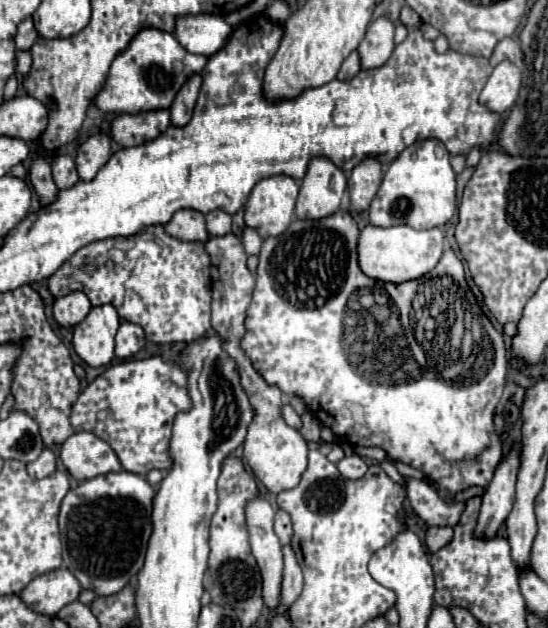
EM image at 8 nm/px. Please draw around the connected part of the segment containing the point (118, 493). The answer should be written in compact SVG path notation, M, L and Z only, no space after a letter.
M126 470L84 480L64 496L58 514L62 558L82 588L98 596L110 596L140 572L152 532L152 498L154 490L148 480Z

